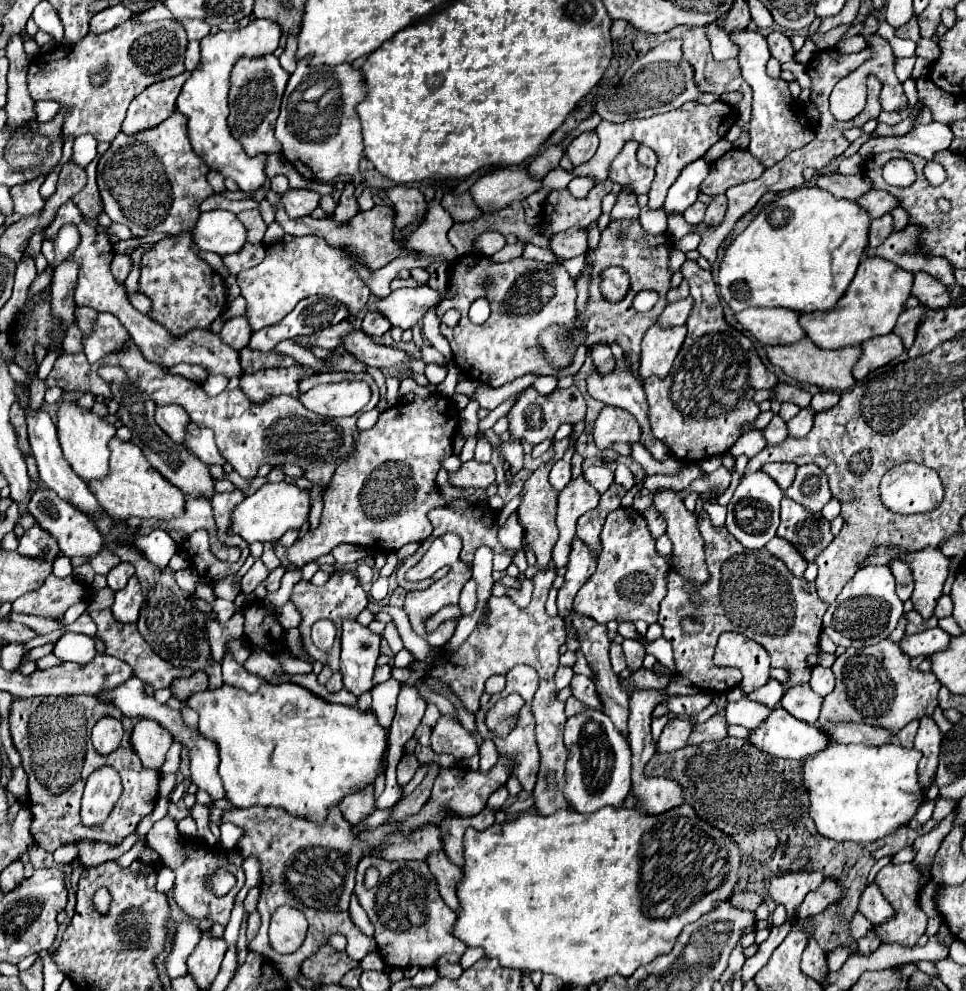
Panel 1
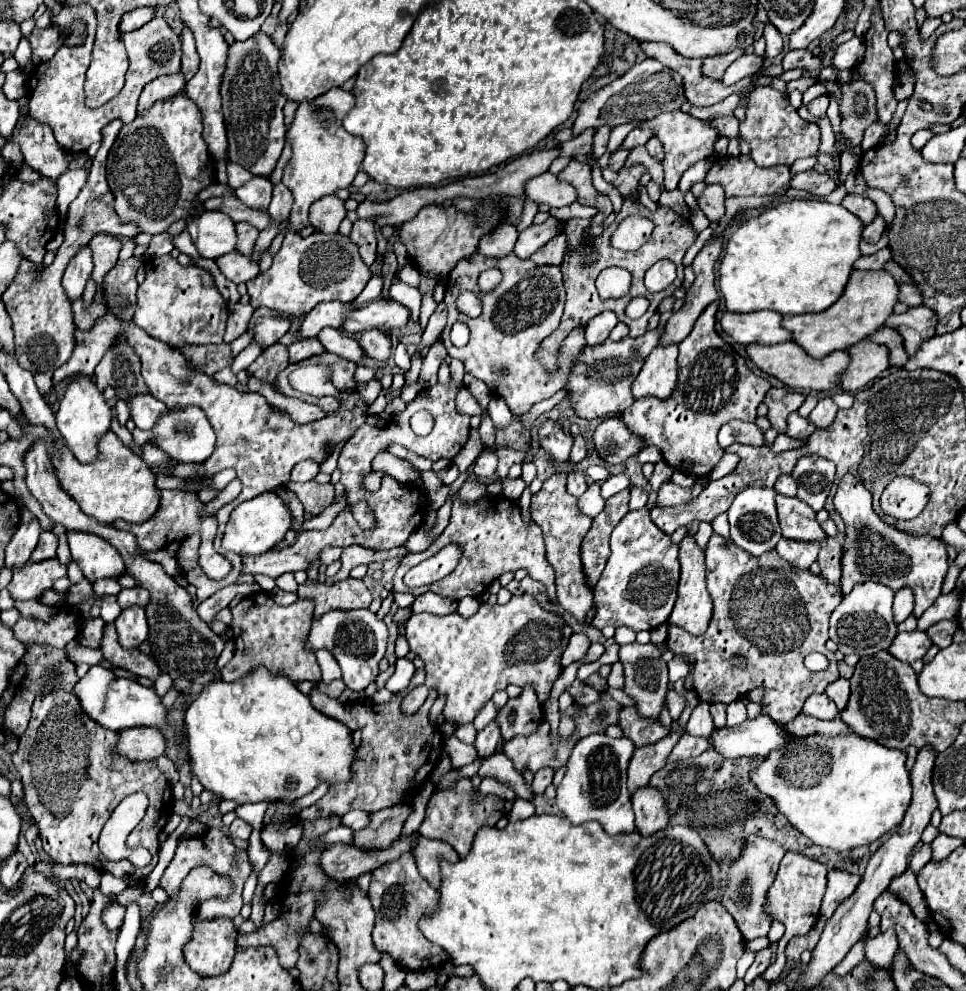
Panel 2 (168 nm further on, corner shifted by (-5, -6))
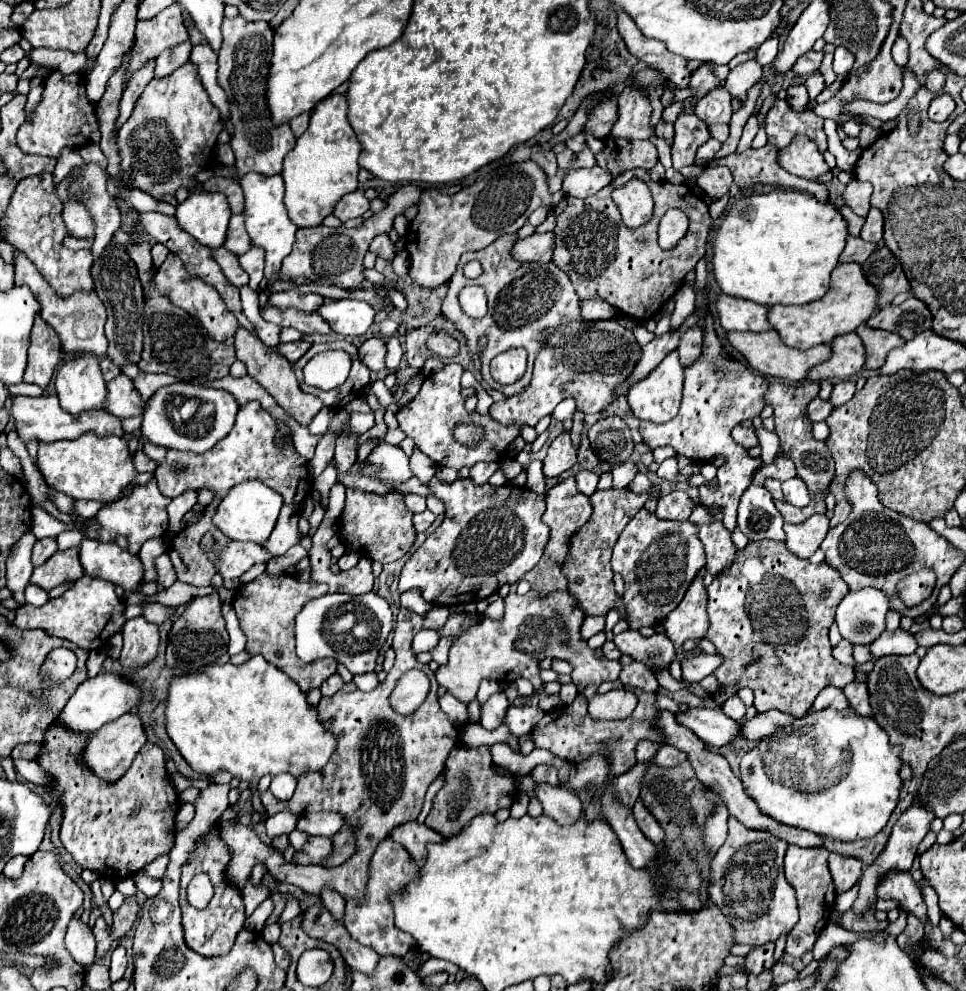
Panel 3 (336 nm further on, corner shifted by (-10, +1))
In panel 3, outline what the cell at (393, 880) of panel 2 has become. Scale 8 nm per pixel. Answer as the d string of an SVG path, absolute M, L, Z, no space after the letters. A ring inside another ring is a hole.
M391 837L381 841L369 861L369 877L365 885L365 895L361 899L347 899L345 901L345 917L343 923L353 939L357 939L361 945L367 945L375 949L379 955L397 955L403 957L409 949L415 947L415 941L409 933L399 931L393 925L393 905L389 901L389 893L401 891L409 881L417 879L419 865L407 855L403 847L399 847Z

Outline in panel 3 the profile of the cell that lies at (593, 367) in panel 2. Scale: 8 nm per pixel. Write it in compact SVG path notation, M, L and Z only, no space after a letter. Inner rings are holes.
M615 319L605 321L567 321L549 329L547 341L535 359L531 385L517 395L495 401L489 415L503 425L529 425L535 427L545 415L551 415L555 405L565 397L573 397L583 413L599 413L615 401L613 389L625 381L641 357L633 333L621 327Z

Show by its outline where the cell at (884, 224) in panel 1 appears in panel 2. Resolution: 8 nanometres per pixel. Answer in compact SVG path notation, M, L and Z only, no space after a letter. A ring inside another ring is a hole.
M876 216L874 222L864 228L864 240L868 240L870 244L876 244L880 240L884 228L886 228L886 220L882 216Z

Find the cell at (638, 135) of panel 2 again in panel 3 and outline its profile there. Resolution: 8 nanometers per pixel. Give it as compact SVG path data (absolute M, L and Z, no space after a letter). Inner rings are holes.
M690 98L676 102L663 110L662 118L664 121L674 123L680 113L687 111L691 107L692 101Z

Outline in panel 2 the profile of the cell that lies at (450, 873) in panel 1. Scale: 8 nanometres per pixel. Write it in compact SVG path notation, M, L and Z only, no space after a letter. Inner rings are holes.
M420 838L418 846L414 848L414 858L418 864L418 870L422 874L422 878L428 880L428 884L432 888L440 888L440 862L442 860L450 860L450 864L458 862L458 854L454 852L454 848L446 842L438 842L438 840L428 840L428 838Z

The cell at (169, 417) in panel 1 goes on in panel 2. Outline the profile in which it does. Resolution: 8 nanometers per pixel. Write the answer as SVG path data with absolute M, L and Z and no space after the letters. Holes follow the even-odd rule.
M142 394L134 396L128 402L128 406L130 406L130 418L134 420L136 428L142 428L142 430L154 428L154 420L158 420L158 416L166 412L166 404L162 404L154 396L142 396Z

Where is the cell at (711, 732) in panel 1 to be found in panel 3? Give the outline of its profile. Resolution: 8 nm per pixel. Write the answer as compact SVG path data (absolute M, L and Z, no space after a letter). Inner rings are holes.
M661 745L653 757L653 763L659 767L675 767L679 763L683 763L687 757L685 753L681 753L679 749L671 747L671 745Z

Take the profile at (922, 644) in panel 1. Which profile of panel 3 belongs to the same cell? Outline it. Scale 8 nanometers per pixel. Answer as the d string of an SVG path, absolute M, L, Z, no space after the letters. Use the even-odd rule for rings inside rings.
M903 629L897 631L883 631L871 645L869 651L873 659L879 659L883 655L911 655L917 649L917 641L913 635L909 635Z

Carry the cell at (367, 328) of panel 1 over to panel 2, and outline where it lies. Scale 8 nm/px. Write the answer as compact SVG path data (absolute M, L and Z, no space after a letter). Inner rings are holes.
M366 330L360 336L360 346L374 360L388 360L392 354L392 340L382 330Z

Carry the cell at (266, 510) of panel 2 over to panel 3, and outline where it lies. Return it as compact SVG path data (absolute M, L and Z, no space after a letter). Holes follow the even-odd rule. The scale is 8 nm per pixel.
M251 479L235 485L219 503L217 513L213 517L213 523L219 531L223 531L229 539L235 541L253 541L253 543L263 543L269 533L275 527L275 521L279 517L283 499L277 491L271 491L267 485Z

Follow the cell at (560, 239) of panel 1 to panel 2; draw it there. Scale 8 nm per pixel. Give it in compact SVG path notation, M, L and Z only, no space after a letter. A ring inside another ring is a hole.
M560 232L560 236L556 236L556 238L552 238L544 248L540 248L530 260L532 262L536 262L538 266L542 266L542 264L556 264L556 266L560 266L562 264L562 260L564 260L564 254L566 254L566 234L564 232Z

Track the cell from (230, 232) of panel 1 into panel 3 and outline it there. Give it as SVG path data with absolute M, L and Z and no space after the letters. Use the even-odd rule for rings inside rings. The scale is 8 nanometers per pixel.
M189 193L189 197L175 207L177 225L205 247L217 249L225 241L229 225L229 205L223 193Z

